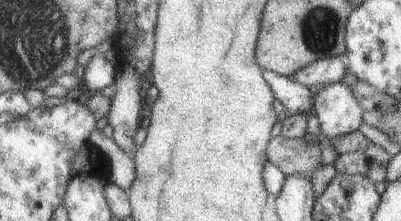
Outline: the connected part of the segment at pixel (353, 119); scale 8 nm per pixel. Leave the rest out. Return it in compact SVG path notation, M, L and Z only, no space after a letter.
M341 81L329 84L315 96L313 113L320 122L320 132L330 140L360 131L365 111L351 86Z

